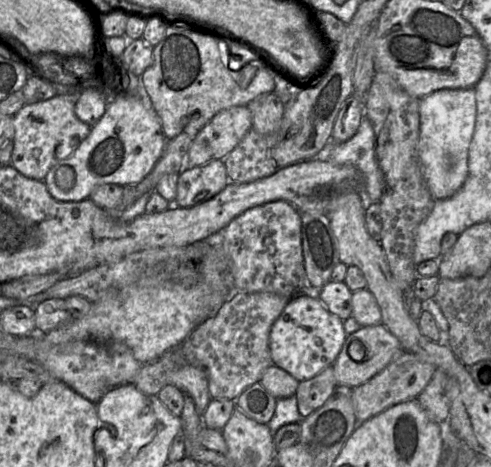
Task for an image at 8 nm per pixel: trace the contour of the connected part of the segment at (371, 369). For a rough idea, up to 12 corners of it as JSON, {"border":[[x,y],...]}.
{"border":[[383,323],[348,335],[337,385],[369,381],[404,351]]}

